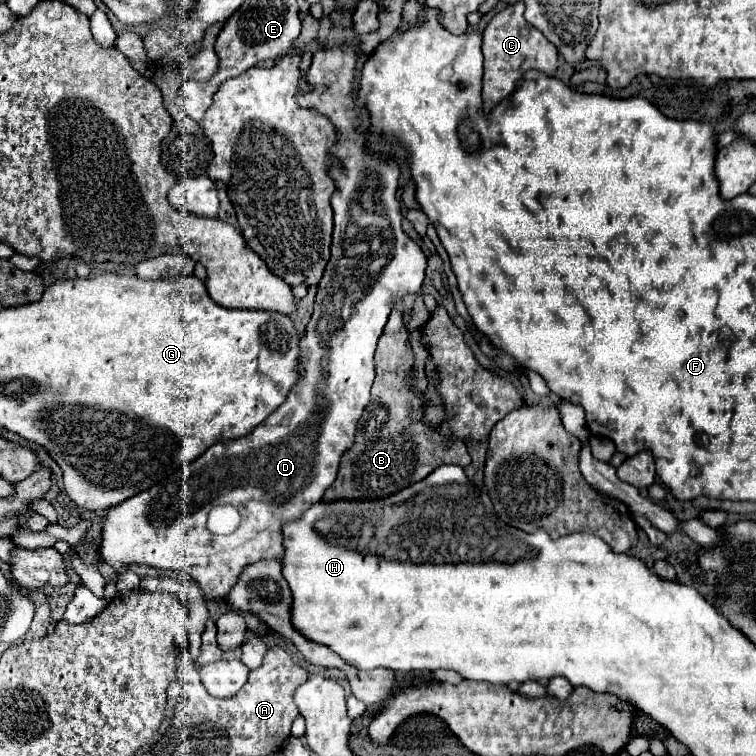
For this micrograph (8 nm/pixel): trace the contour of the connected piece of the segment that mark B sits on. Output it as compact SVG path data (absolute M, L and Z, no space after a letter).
M393 310L375 350L377 378L371 388L371 402L357 422L355 444L341 456L337 480L327 490L325 502L381 500L427 478L437 466L467 466L471 462L465 442L445 438L423 424L421 394L413 394L405 388L405 378L413 366L413 350L405 342L407 336L403 316Z

